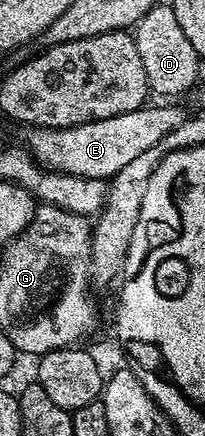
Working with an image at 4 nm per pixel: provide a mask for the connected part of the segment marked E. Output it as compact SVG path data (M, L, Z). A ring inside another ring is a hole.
M148 104L120 116L96 118L76 126L33 126L27 131L26 149L39 166L86 179L110 180L139 155L160 143L186 116L176 106Z

